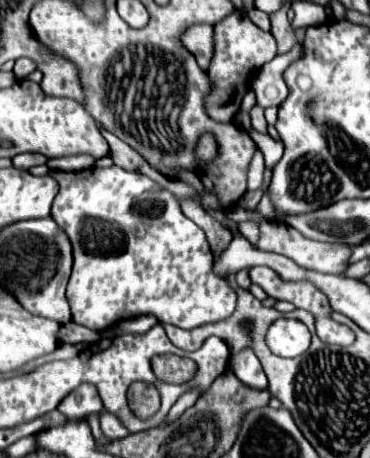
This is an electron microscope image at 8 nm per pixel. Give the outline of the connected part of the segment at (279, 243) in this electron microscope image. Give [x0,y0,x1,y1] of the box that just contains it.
[256,220,352,275]

